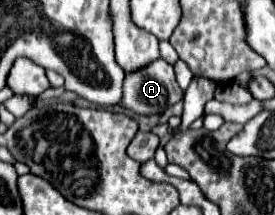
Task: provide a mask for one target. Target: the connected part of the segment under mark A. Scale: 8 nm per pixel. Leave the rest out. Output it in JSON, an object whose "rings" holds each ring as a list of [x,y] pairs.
{"rings":[[[158,59],[148,67],[126,75],[122,107],[144,115],[160,115],[182,97],[184,91],[176,83],[174,67],[164,59]]]}

